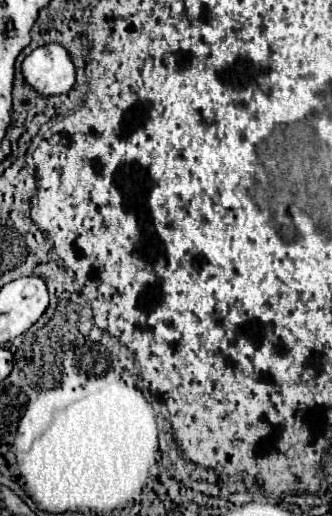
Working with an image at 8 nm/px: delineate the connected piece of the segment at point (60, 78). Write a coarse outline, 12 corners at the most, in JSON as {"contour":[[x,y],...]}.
{"contour":[[59,43],[29,53],[21,73],[43,97],[67,93],[75,65]]}

